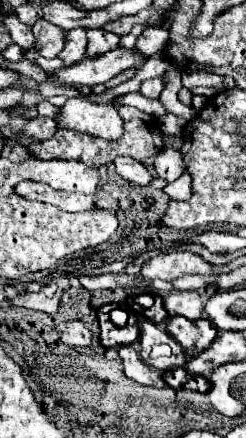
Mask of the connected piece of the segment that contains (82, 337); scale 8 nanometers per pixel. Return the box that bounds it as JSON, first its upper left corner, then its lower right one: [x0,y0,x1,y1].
[61,321,91,347]

